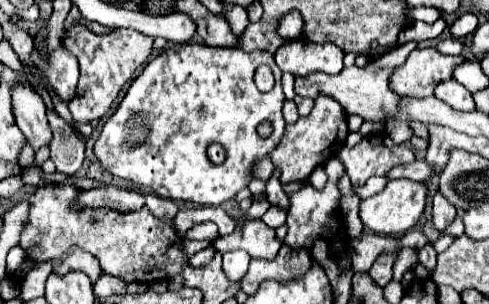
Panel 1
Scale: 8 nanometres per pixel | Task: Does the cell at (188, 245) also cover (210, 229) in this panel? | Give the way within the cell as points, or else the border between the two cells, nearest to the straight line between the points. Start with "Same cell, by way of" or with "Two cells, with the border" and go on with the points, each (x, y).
Two cells, with the border (185, 238), (194, 240), (211, 239), (213, 241)

